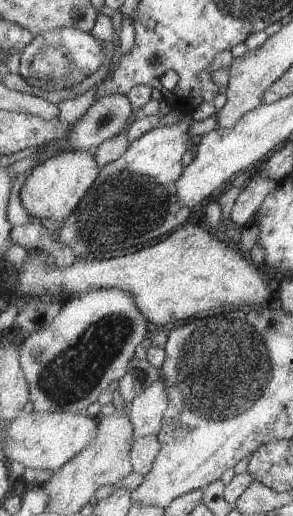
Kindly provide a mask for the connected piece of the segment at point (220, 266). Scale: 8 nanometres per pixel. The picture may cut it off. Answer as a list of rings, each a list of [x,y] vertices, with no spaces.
[[[189,224],[185,228],[179,228],[169,238],[161,240],[159,244],[143,248],[137,254],[127,254],[121,258],[109,260],[79,258],[78,262],[66,268],[60,268],[55,263],[47,264],[46,254],[42,252],[30,252],[18,271],[16,292],[18,296],[21,296],[20,298],[24,297],[23,303],[26,303],[31,299],[48,299],[51,296],[58,296],[61,301],[67,301],[98,289],[123,289],[124,292],[131,293],[135,297],[136,306],[140,312],[158,327],[175,324],[175,322],[183,323],[183,320],[189,320],[195,314],[209,312],[225,304],[233,304],[233,306],[251,304],[251,307],[261,307],[261,304],[267,304],[271,298],[271,290],[269,290],[269,284],[265,282],[265,274],[261,270],[257,274],[257,268],[258,266],[255,266],[251,260],[247,260],[245,256],[241,258],[237,250],[229,246],[225,250],[225,243],[211,236],[201,226]]]

